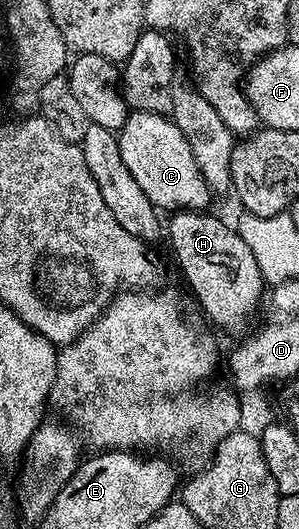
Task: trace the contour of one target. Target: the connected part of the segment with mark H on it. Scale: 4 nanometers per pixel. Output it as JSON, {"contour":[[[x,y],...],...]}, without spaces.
{"contour":[[[184,209],[173,214],[174,217],[168,221],[168,237],[170,233],[170,249],[178,260],[178,269],[186,276],[198,305],[219,325],[222,329],[242,329],[246,320],[258,309],[258,304],[263,304],[264,282],[260,275],[260,267],[256,267],[256,258],[252,256],[252,250],[248,243],[238,234],[233,224],[225,225],[218,217],[213,217],[210,211],[195,211]]]}

